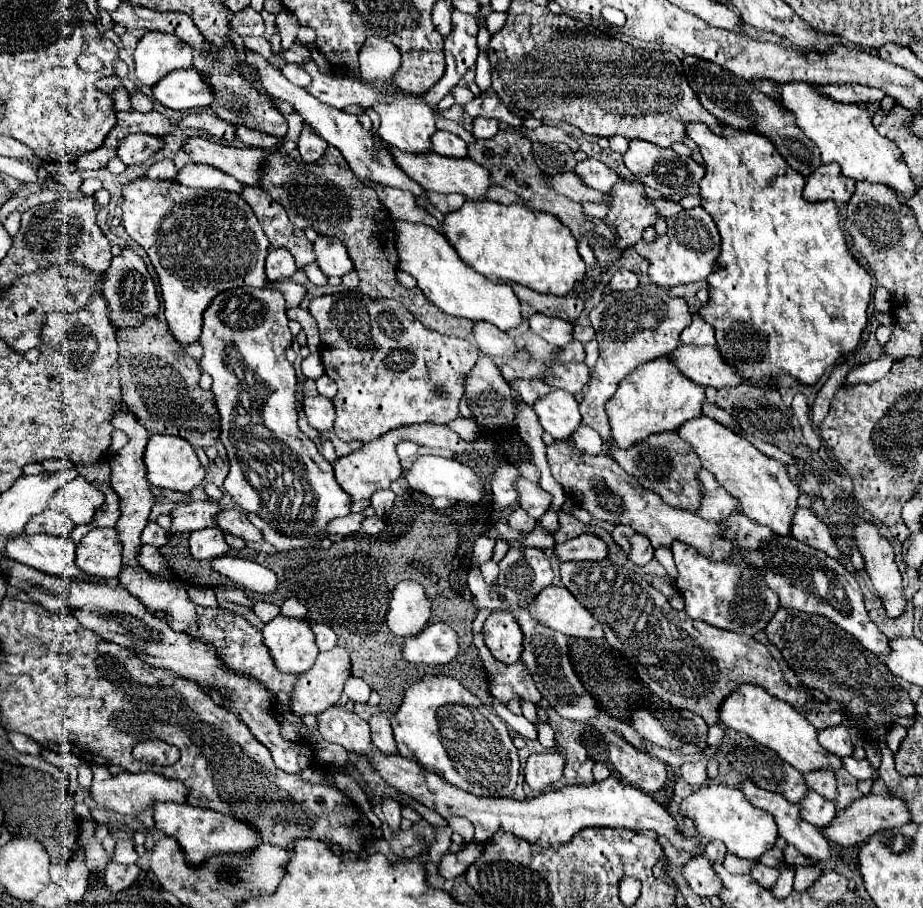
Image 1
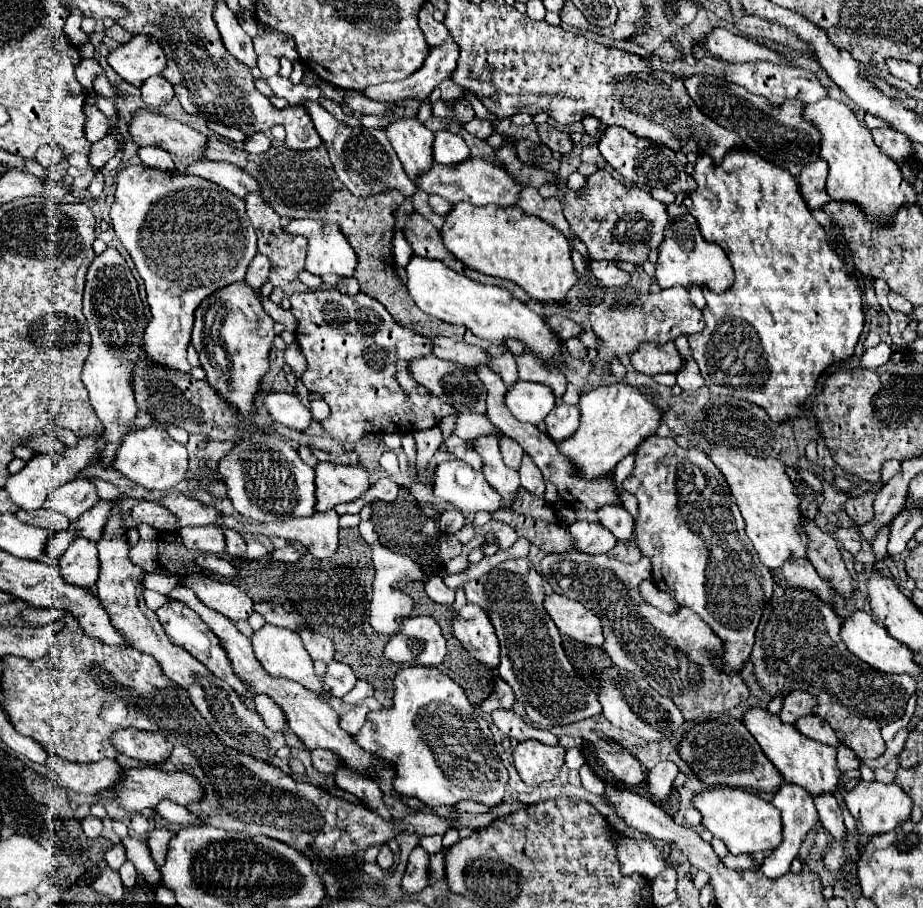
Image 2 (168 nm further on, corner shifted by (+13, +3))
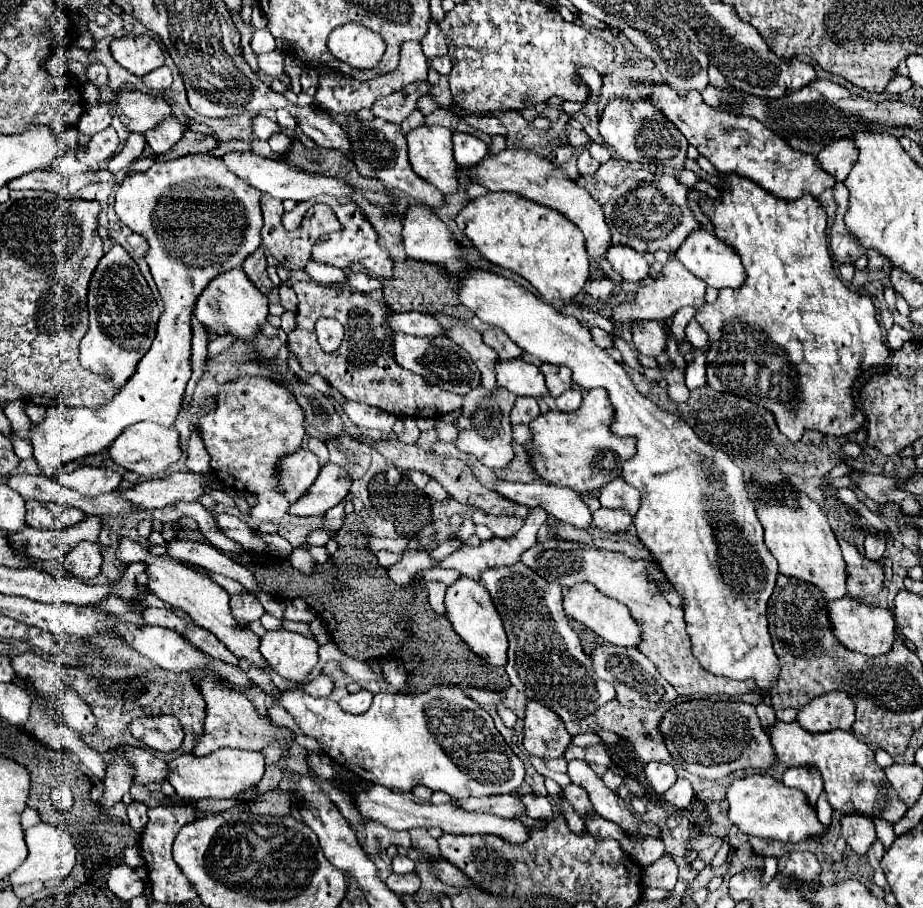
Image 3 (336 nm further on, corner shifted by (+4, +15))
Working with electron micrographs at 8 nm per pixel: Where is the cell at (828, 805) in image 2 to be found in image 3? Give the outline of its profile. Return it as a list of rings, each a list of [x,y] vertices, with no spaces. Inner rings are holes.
[[[850,812],[850,814],[842,816],[840,824],[842,824],[842,836],[850,844],[850,848],[856,854],[866,854],[868,848],[872,846],[872,842],[876,840],[872,820],[866,814]]]

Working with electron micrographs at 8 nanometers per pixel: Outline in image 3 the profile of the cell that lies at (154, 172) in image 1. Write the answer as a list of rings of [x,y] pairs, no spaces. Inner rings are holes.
[[[172,116],[172,120],[166,120],[166,122],[158,124],[156,128],[148,130],[144,136],[146,136],[146,142],[148,142],[148,146],[152,148],[154,154],[166,154],[180,140],[182,124],[178,122],[176,116]]]

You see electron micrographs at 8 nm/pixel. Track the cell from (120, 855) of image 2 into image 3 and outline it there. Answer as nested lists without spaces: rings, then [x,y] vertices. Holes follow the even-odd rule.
[[[138,846],[126,848],[126,850],[124,850],[124,862],[126,862],[130,868],[144,866],[144,858],[142,858],[142,854],[140,854],[140,848],[138,848]]]

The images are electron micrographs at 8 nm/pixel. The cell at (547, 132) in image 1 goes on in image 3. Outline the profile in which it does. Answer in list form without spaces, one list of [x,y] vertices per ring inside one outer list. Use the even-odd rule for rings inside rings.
[[[566,124],[566,126],[564,126],[564,134],[566,134],[568,142],[570,142],[572,146],[576,146],[576,148],[584,146],[584,144],[590,140],[590,138],[588,138],[588,134],[586,134],[584,130],[576,130],[576,128],[572,128],[570,124]]]

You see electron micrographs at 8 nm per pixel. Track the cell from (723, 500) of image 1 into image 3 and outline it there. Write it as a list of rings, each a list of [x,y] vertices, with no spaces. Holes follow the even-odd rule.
[[[442,268],[442,272],[456,278],[456,294],[460,304],[472,310],[484,324],[502,328],[524,352],[540,358],[540,362],[568,366],[572,370],[572,380],[578,386],[584,386],[586,390],[608,390],[610,402],[614,404],[612,430],[620,436],[638,438],[636,454],[622,468],[624,480],[642,492],[642,504],[634,516],[638,538],[646,548],[650,548],[666,580],[670,580],[684,598],[686,630],[692,638],[694,656],[708,672],[716,676],[728,676],[734,680],[754,678],[760,690],[770,690],[778,676],[778,662],[768,634],[766,604],[778,578],[778,562],[764,544],[764,528],[756,518],[754,502],[748,498],[744,472],[724,450],[714,448],[712,444],[698,438],[680,416],[664,412],[652,400],[640,396],[628,372],[592,342],[588,328],[584,328],[574,316],[558,314],[548,302],[524,290],[512,278],[504,278],[486,270],[450,272]]]

